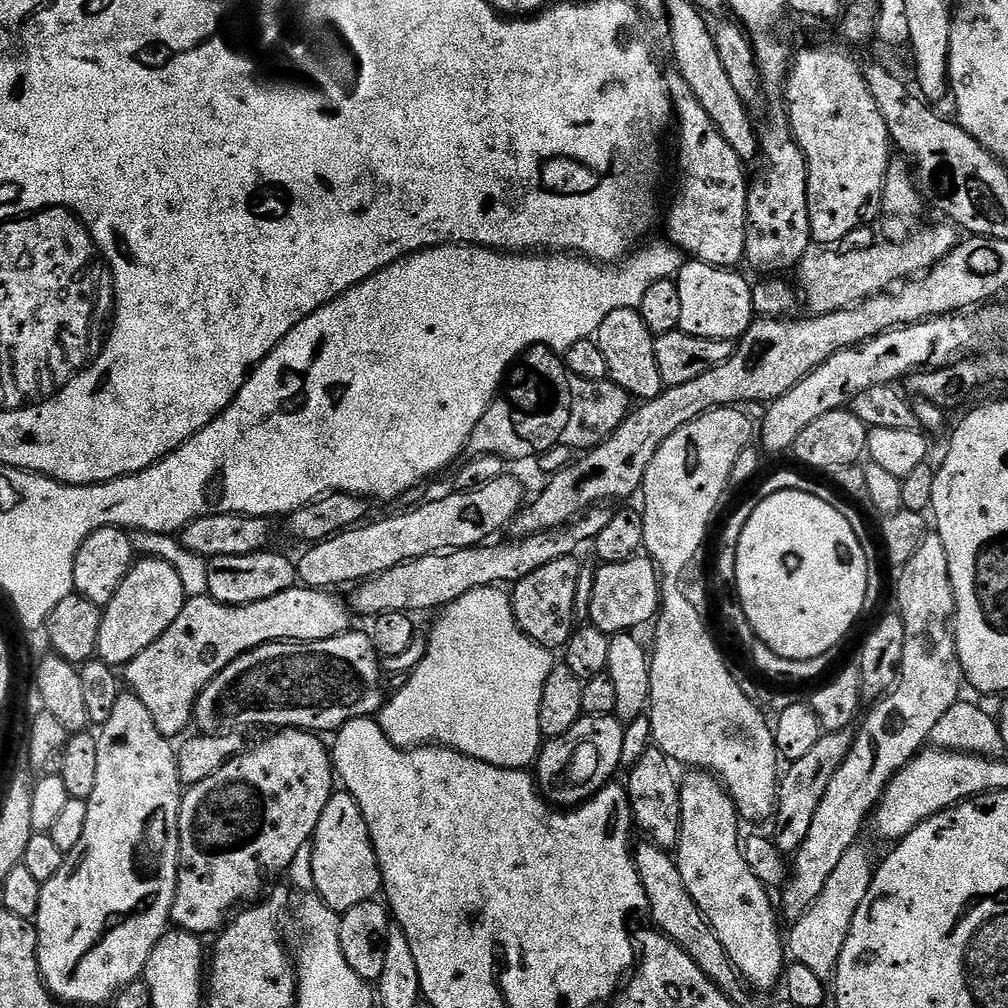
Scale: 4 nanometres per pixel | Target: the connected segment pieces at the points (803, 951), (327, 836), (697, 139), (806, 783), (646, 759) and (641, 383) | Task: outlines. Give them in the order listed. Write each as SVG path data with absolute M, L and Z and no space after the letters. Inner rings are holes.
M863 846L846 850L842 862L830 874L826 886L822 886L822 894L807 912L791 925L792 933L786 936L786 952L795 963L806 966L813 974L818 974L825 982L831 981L836 974L838 958L842 954L842 946L846 946L848 931L852 929L854 914L858 914L858 906L862 906L862 898L866 898L866 890L870 890L870 882L874 871L874 860Z
M333 791L322 818L318 818L316 833L311 838L314 862L315 895L321 896L334 911L343 913L362 902L373 899L381 891L380 867L372 848L370 830L358 802L346 791Z
M678 74L667 77L668 92L672 97L674 120L680 124L680 172L684 181L680 184L680 193L676 196L668 214L667 239L675 244L681 252L700 260L704 264L712 264L716 268L735 269L736 263L744 260L746 246L746 230L748 229L748 190L749 177L746 178L745 161L733 152L732 147L720 137L720 131L710 122L710 114L702 110L702 102L694 98L690 86Z
M851 731L825 732L803 758L791 761L783 769L777 785L777 809L774 813L777 831L772 834L775 846L783 854L795 854L802 842L806 842L810 822L814 822L814 814L826 795L826 786L830 786L830 778L834 778L838 766L842 766L846 754L850 754L852 738Z
M649 746L628 772L626 787L632 807L632 818L637 829L645 832L647 839L659 848L675 849L680 843L680 780L672 773L673 761L661 748Z
M637 309L614 310L614 314L606 314L606 322L598 326L594 339L598 350L602 350L602 355L606 357L608 379L622 386L629 398L643 402L658 398L658 394L664 392L662 374L658 374L658 362L654 358L656 337Z

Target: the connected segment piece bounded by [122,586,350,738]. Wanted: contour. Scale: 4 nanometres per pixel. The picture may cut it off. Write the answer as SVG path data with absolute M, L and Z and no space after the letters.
M297 586L282 594L274 594L274 598L249 604L220 604L207 594L185 599L182 614L174 618L170 630L166 630L166 634L162 634L158 642L150 642L150 646L146 646L146 650L142 650L142 654L138 654L138 658L131 660L123 669L123 683L142 700L142 706L150 710L150 718L154 718L154 726L158 726L163 736L183 737L189 731L188 724L190 728L193 723L196 699L200 697L202 690L206 690L209 682L242 654L252 652L264 644L325 640L349 631L349 605L345 601L343 604L336 594L332 590Z

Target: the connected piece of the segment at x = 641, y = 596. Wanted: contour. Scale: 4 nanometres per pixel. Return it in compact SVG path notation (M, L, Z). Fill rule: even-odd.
M647 555L626 562L600 564L595 569L594 594L590 605L591 627L609 634L628 634L632 628L651 625L660 611L662 577Z

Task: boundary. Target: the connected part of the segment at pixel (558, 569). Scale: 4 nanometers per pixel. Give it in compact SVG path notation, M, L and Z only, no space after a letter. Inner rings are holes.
M563 556L554 562L546 562L546 566L542 566L542 570L534 570L534 574L526 574L526 578L522 578L511 589L514 618L535 644L541 644L549 650L560 650L572 637L577 627L574 598L581 567L581 561L576 561L572 556Z

